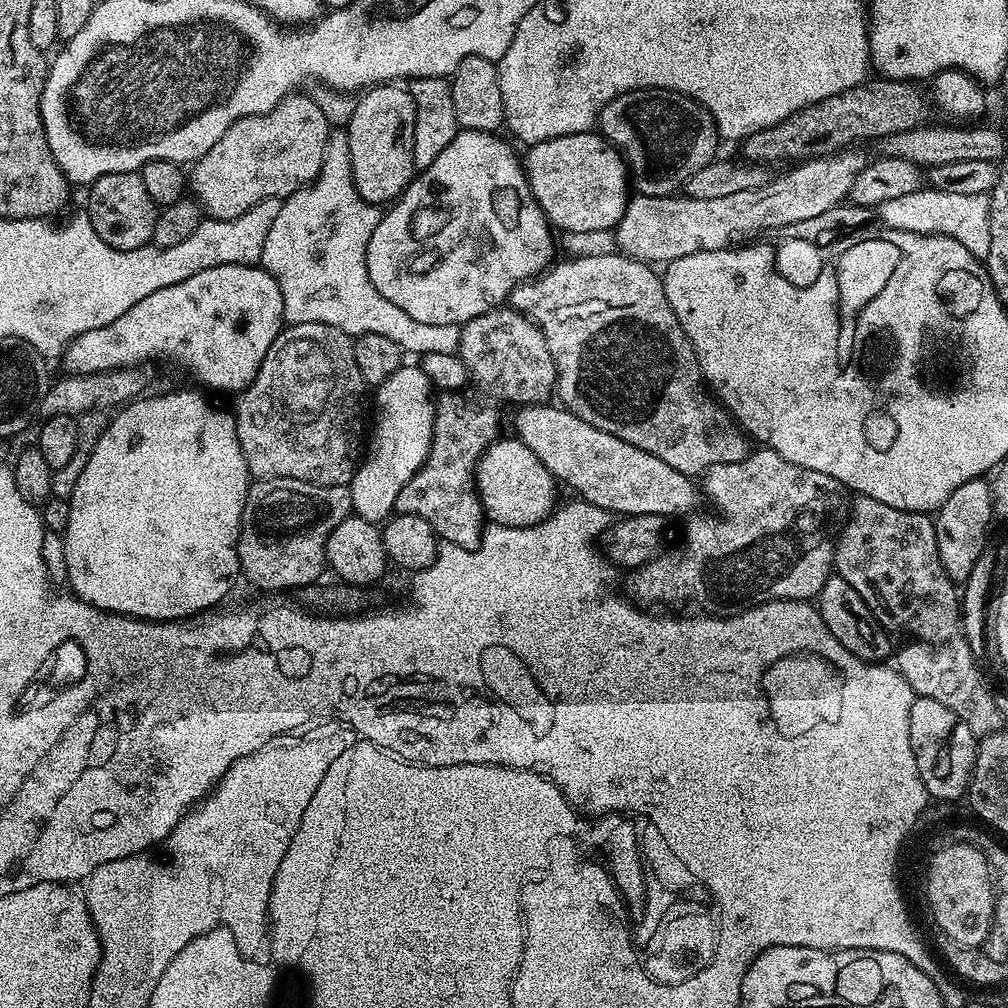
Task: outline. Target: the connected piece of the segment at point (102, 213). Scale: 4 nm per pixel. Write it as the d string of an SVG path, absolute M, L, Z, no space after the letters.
M139 171L102 174L102 178L92 183L87 192L86 215L94 230L98 230L102 242L114 246L114 250L138 250L152 244L158 205L146 191Z

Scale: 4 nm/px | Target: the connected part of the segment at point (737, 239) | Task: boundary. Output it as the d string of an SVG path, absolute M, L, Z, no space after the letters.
M854 150L797 163L789 167L792 168L789 172L773 175L766 186L738 190L738 194L726 194L726 198L633 195L614 229L616 247L633 260L667 266L673 260L686 258L686 254L730 248L751 241L756 238L751 236L759 232L768 232L771 228L783 230L794 222L818 218L818 214L826 214L826 210L837 207L851 193L854 178L858 178L870 162L862 153L850 151Z

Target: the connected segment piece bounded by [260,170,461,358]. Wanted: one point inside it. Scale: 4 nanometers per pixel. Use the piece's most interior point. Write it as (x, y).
(316, 251)

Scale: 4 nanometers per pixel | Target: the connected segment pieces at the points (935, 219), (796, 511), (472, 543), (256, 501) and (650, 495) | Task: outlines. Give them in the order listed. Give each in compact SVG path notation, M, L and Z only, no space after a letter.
M917 194L907 196L906 198L894 198L894 202L886 202L879 205L878 213L885 225L890 228L897 228L903 232L927 232L929 234L939 234L949 236L958 242L962 242L962 246L966 246L966 250L970 250L970 254L974 254L977 258L987 257L990 250L990 206L988 205L988 196L982 194L958 194L957 196L949 196L947 194L931 194L932 196L924 196L925 194Z
M761 447L759 450L752 450L749 451L748 456L742 462L730 462L729 464L719 464L718 466L710 466L708 471L703 473L702 481L704 480L704 486L702 484L702 492L703 495L709 496L710 499L716 503L716 508L718 511L721 512L724 516L698 516L699 514L693 515L688 525L684 528L684 549L681 552L672 552L667 556L667 554L661 554L659 556L655 556L653 560L649 560L647 564L643 564L641 568L635 569L631 573L632 576L628 580L628 588L632 593L630 593L631 599L633 601L639 602L641 605L644 606L652 606L648 604L684 604L689 600L692 604L701 604L703 611L707 613L709 616L739 616L742 612L748 612L751 608L758 608L762 604L773 604L776 600L798 600L801 602L812 602L817 599L820 591L824 587L828 576L834 572L834 540L833 537L830 535L828 537L828 523L831 522L832 516L828 512L836 512L840 508L840 492L842 493L842 486L838 481L834 478L830 478L826 474L818 474L818 470L806 470L806 466L794 466L794 462L786 462L786 458L782 458L782 454L778 454L772 448L765 448Z
M444 394L436 400L434 434L428 457L423 466L414 474L414 478L410 478L406 486L402 486L396 499L395 511L426 518L426 522L430 522L437 537L445 544L453 544L455 548L474 549L480 545L480 535L486 527L484 507L480 505L480 495L476 493L474 473L482 453L501 435L500 420L496 417L494 409L475 408L474 405L467 404L460 396L462 395Z
M298 478L253 479L248 486L246 506L242 510L242 522L238 534L238 558L243 579L249 580L264 592L284 592L287 588L299 590L315 584L326 572L324 547L338 522L352 512L352 489L347 484L318 486L302 482Z
M549 403L523 405L519 407L514 418L513 432L517 439L533 450L542 464L550 470L555 479L564 485L570 486L581 499L590 502L599 509L605 509L610 514L616 516L637 516L638 514L658 514L665 518L671 518L676 514L689 515L695 511L695 506L700 499L699 489L694 486L695 481L672 466L666 464L662 459L654 454L649 454L632 446L628 442L623 442L620 438L615 438L612 434L607 434L598 427L584 422L573 412L563 406Z

